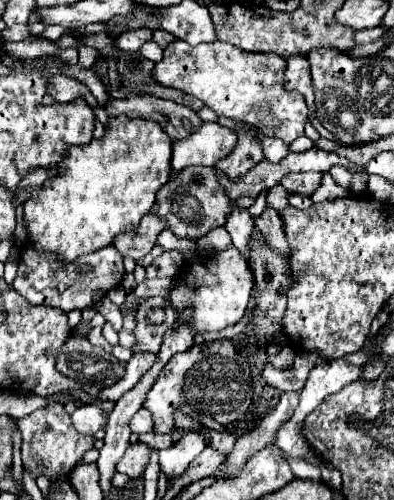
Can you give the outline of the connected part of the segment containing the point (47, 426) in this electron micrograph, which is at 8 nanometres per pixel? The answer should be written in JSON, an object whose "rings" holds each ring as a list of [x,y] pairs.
{"rings":[[[50,404],[46,408],[40,408],[24,418],[18,420],[18,428],[22,432],[22,462],[24,468],[28,468],[34,476],[46,474],[50,480],[54,480],[60,472],[70,472],[76,462],[82,460],[84,452],[90,450],[94,444],[94,438],[78,436],[78,432],[72,426],[70,414],[64,410],[62,404]]]}

